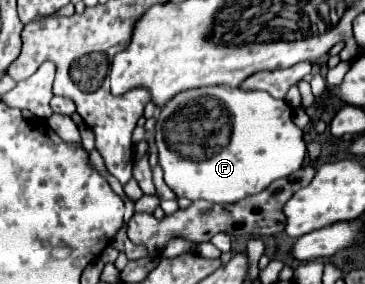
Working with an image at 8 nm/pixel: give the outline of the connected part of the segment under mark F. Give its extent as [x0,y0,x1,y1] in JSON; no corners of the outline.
[156,87,306,203]

